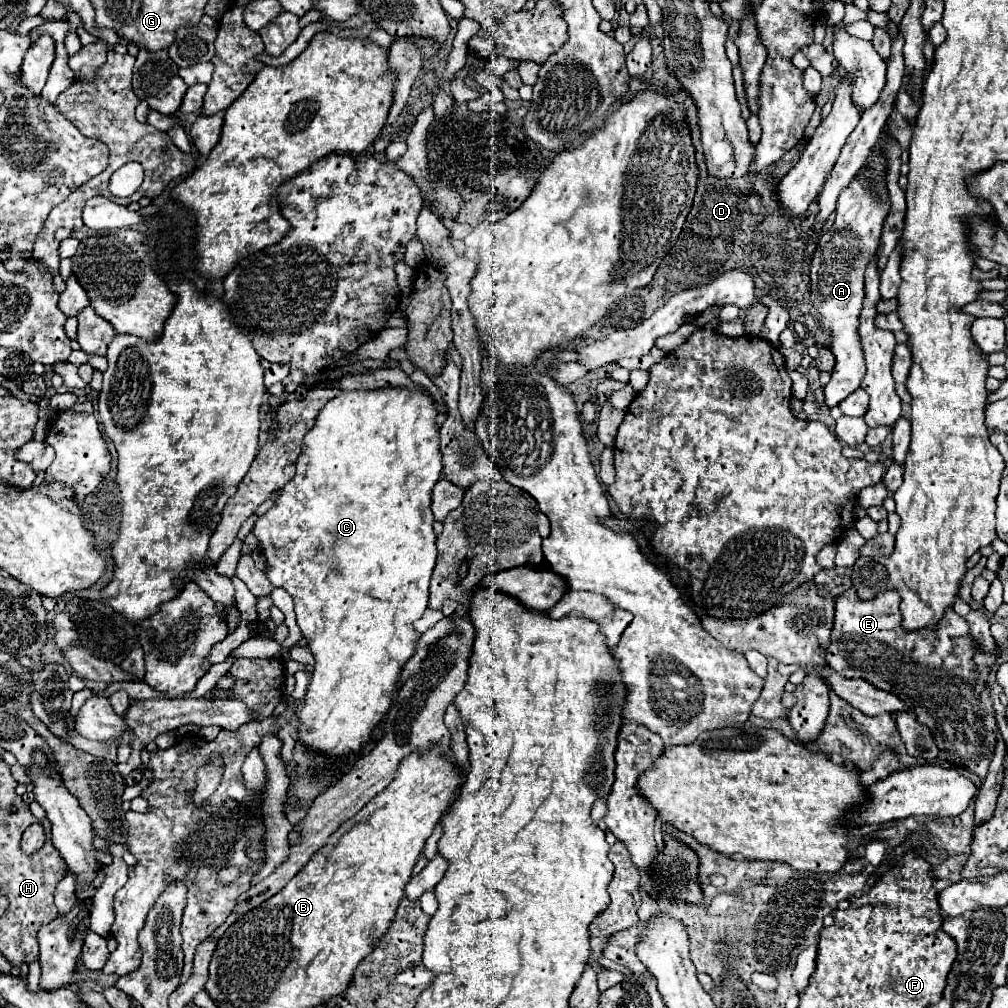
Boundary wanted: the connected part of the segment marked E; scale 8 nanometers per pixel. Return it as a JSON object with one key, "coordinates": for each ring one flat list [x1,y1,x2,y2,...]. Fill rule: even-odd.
{"coordinates":[[855,587,839,595,835,605,833,645,829,647,829,669,841,673,843,677,861,677,877,689,895,693,915,713,917,721,931,729,937,747,953,767,963,767,985,779,993,749,999,739,997,735,1001,735,995,721,995,707,991,703,987,677,1001,651,983,651,973,641,965,617,957,615,951,607,935,625,921,627,917,631,905,631,901,625,903,617,899,611,899,603,901,597,897,591,877,593,869,601,861,601]]}

